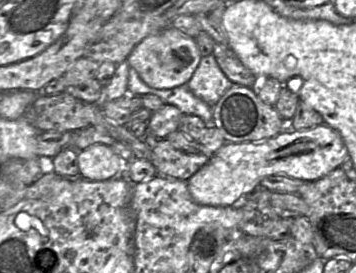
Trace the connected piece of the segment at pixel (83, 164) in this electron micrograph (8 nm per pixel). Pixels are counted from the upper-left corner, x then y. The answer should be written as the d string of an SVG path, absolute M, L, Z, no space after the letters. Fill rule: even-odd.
M93 144L77 155L79 176L91 181L117 177L125 167L122 159L106 144Z

